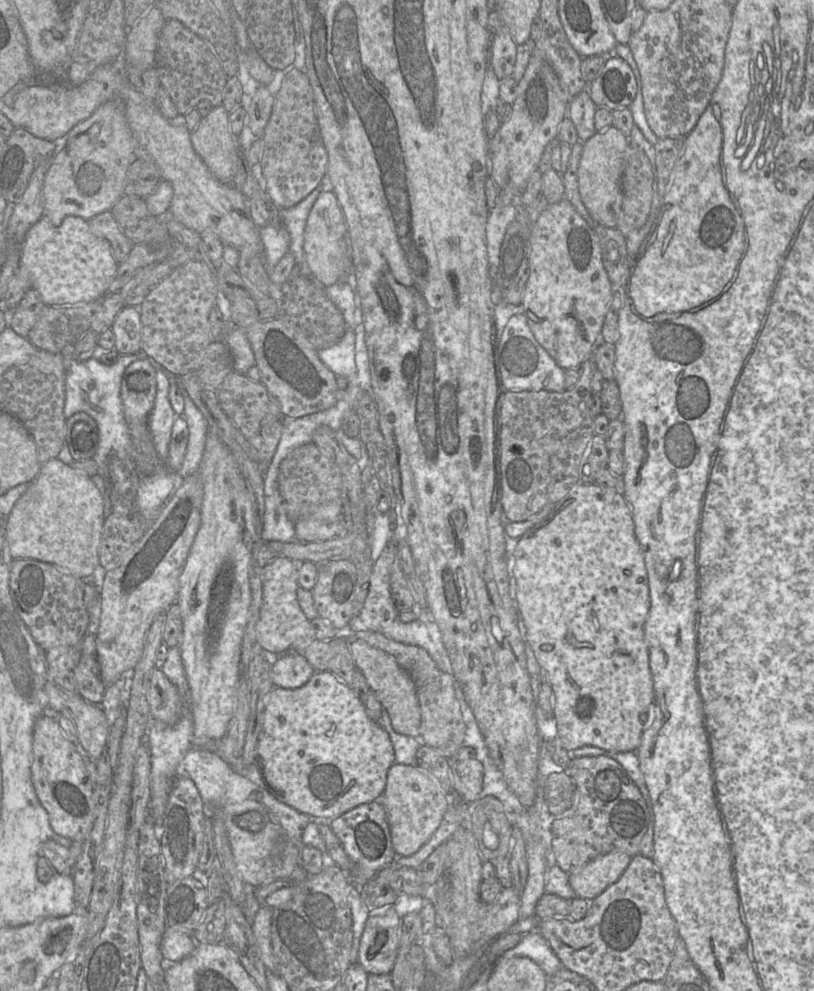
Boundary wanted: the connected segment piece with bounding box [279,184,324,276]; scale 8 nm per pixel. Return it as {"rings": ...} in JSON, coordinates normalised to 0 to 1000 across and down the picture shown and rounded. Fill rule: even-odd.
{"rings":[[[392,186],[366,206],[356,210],[343,211],[345,227],[356,238],[355,254],[360,256],[364,267],[369,269],[370,277],[381,279],[372,252],[373,232],[382,210],[396,193],[398,190]]]}

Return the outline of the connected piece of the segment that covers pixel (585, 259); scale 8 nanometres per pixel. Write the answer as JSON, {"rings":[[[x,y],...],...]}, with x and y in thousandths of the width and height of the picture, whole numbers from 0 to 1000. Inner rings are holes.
{"rings":[[[695,200],[670,206],[652,232],[650,280],[640,309],[658,344],[690,372],[714,369],[732,348],[743,346],[738,333],[753,296],[726,228]]]}

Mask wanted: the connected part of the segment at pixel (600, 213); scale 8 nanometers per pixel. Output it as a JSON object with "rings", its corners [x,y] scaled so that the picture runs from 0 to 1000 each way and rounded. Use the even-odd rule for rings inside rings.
{"rings":[[[756,127],[732,133],[716,144],[710,169],[713,198],[727,220],[744,229],[757,229],[760,224],[764,207],[763,181],[773,144],[773,139]]]}

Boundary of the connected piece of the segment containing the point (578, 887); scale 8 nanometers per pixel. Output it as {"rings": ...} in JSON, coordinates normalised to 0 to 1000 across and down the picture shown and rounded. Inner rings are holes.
{"rings":[[[762,859],[735,864],[700,880],[699,892],[709,905],[727,908],[762,886],[774,868]]]}

